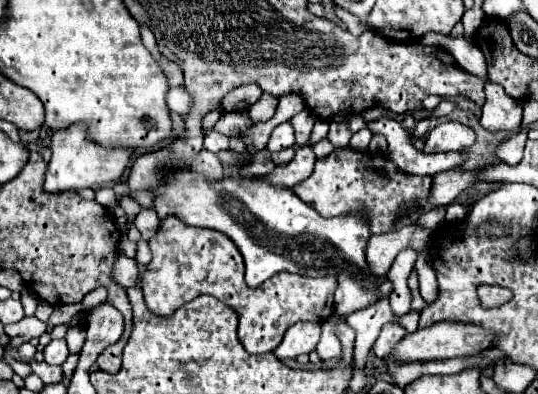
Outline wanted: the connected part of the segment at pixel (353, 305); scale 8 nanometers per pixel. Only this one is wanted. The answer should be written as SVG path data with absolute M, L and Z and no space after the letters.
M175 173L165 187L157 191L153 209L159 219L175 215L187 225L215 229L227 235L245 259L245 283L251 289L281 271L299 273L303 277L333 275L339 281L335 293L335 313L339 315L365 309L393 293L393 283L387 277L375 277L369 269L365 257L369 227L363 215L323 219L285 187L251 181L243 175L207 181L193 173Z

